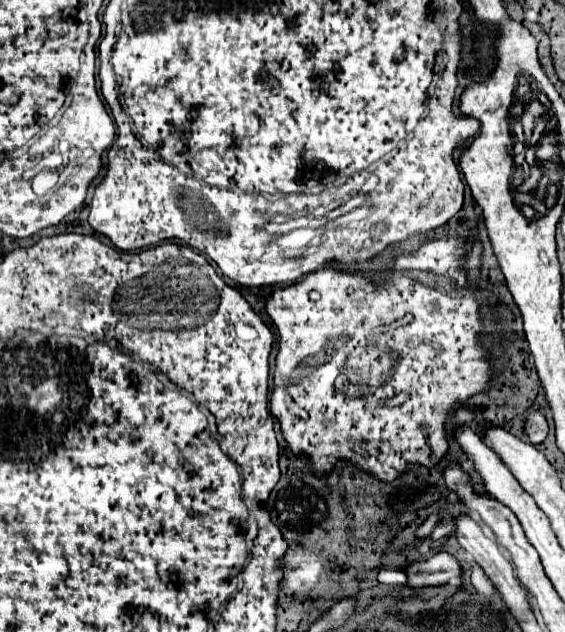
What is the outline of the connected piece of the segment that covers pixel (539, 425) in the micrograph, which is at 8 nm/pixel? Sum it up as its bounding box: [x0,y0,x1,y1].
[525,412,549,444]

